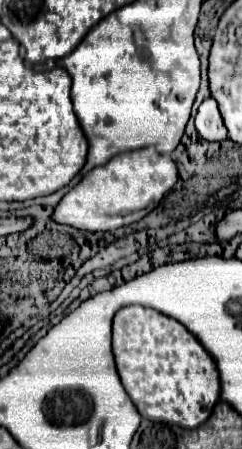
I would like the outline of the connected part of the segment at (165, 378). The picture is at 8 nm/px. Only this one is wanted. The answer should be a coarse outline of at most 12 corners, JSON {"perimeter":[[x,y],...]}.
{"perimeter":[[143,306],[113,318],[121,384],[143,418],[201,426],[213,358]]}

